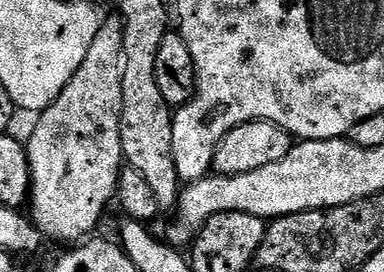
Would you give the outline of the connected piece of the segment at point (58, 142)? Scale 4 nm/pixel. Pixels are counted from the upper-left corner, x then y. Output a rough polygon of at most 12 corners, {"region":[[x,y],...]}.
{"region":[[124,20],[26,138],[30,217],[80,244],[113,205]]}

